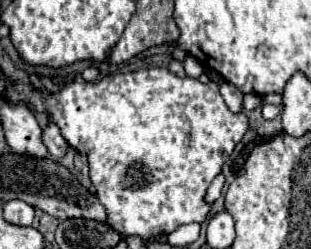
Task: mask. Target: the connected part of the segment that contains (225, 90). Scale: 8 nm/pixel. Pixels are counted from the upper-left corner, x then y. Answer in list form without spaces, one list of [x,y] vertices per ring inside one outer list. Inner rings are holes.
[[[221,83],[219,89],[221,89],[221,95],[223,95],[227,107],[229,107],[233,113],[239,113],[241,107],[243,107],[243,93],[241,93],[235,85],[231,85],[231,83]]]

